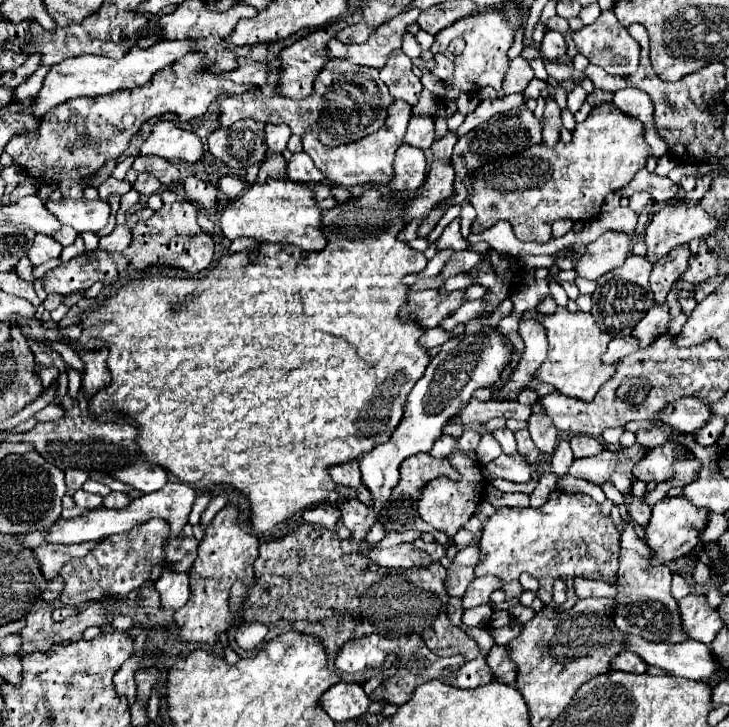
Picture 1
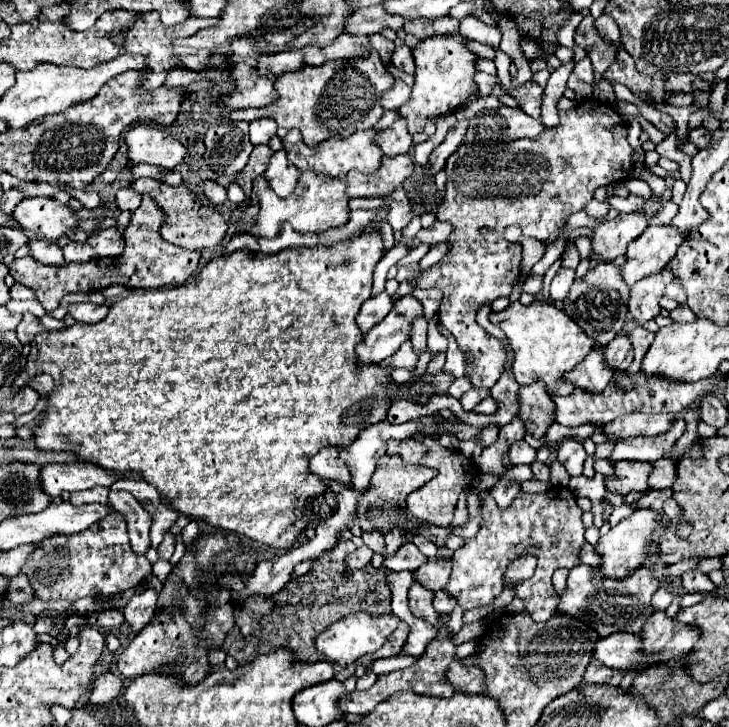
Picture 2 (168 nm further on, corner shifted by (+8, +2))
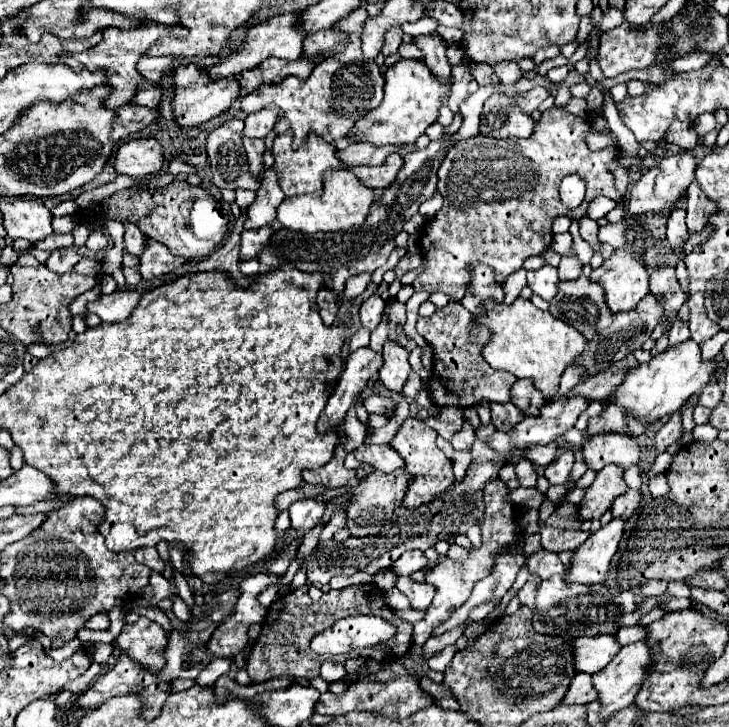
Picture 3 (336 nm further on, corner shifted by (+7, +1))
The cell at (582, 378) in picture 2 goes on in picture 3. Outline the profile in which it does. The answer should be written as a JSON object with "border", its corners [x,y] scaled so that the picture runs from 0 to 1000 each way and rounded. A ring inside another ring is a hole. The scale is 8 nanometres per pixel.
{"border":[[[791,543],[791,546],[759,546],[756,552],[750,552],[750,554],[745,557],[742,571],[738,574],[722,572],[717,579],[706,587],[706,596],[704,596],[704,598],[693,598],[690,593],[682,593],[682,596],[671,604],[671,615],[679,618],[679,620],[684,620],[693,631],[698,631],[698,623],[701,623],[704,615],[709,615],[709,618],[715,620],[715,626],[717,626],[717,618],[720,618],[723,612],[728,612],[728,609],[750,612],[750,609],[756,609],[764,598],[778,596],[778,593],[789,585],[791,574],[794,574],[805,560],[808,560],[808,554],[805,554],[805,549],[800,549],[797,543]]]}

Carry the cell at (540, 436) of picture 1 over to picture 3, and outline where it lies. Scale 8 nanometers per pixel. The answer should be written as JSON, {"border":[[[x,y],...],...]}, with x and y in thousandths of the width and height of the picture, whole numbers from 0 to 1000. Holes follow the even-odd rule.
{"border":[[[712,521],[701,532],[701,554],[717,565],[717,571],[739,571],[742,557],[748,554],[745,541],[726,524],[726,521]]]}

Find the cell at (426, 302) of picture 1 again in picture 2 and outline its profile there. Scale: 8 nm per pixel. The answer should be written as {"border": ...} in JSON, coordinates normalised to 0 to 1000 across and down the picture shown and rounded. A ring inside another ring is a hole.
{"border":[[[568,407],[546,413],[535,432],[488,476],[491,498],[513,501],[538,490],[562,465],[562,443],[573,435],[579,435],[579,418]]]}

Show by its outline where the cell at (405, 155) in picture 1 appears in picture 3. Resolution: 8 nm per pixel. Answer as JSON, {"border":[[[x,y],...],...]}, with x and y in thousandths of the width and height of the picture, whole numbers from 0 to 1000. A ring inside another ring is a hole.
{"border":[[[539,210],[539,213],[534,213],[531,221],[528,221],[525,227],[520,227],[520,230],[512,230],[512,227],[487,230],[487,241],[490,241],[490,246],[492,246],[498,254],[503,254],[503,257],[520,263],[520,260],[536,257],[536,252],[542,249],[545,238],[553,232],[553,224],[556,224],[553,216],[550,216],[547,210]]]}

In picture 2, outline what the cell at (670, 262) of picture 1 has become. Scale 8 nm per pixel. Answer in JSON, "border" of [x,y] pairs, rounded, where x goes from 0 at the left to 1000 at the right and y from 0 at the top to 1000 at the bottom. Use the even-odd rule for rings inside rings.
{"border":[[[908,371],[900,380],[883,382],[875,393],[867,393],[861,413],[861,432],[878,448],[889,440],[897,440],[905,432],[905,410],[911,407],[911,396],[922,388],[925,377]]]}

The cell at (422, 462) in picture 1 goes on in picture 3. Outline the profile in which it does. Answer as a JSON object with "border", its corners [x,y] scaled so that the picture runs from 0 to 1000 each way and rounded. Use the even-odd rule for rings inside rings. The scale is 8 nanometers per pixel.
{"border":[[[545,645],[539,651],[512,648],[506,656],[495,659],[481,673],[484,684],[476,697],[476,728],[481,730],[481,736],[484,739],[503,739],[503,736],[520,733],[523,725],[531,722],[531,717],[536,714],[542,700],[547,700],[553,695],[553,684],[556,684],[561,664],[564,664],[564,651],[558,645]]]}

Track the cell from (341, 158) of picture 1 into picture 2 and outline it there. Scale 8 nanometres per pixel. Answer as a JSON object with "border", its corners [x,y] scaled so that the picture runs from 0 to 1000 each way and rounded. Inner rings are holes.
{"border":[[[494,179],[488,184],[483,184],[480,190],[453,190],[453,193],[444,193],[439,195],[436,201],[425,204],[420,201],[414,193],[412,193],[412,184],[409,182],[395,182],[390,190],[387,190],[387,198],[390,198],[390,206],[392,206],[392,215],[395,220],[412,234],[412,237],[420,237],[420,234],[428,234],[433,239],[447,239],[447,242],[472,242],[477,239],[480,234],[491,234],[491,237],[499,237],[499,239],[508,239],[513,234],[519,234],[521,228],[521,217],[524,217],[524,209],[510,198],[513,193],[513,179]]]}

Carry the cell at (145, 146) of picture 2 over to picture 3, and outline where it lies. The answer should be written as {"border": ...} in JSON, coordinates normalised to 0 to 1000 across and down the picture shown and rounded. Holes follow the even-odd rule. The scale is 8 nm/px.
{"border":[[[213,188],[204,191],[180,191],[169,197],[158,210],[160,238],[180,241],[185,246],[213,241],[224,232],[226,213],[224,202]]]}

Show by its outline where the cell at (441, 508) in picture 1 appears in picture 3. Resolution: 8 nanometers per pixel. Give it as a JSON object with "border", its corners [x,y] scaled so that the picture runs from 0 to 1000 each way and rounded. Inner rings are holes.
{"border":[[[561,574],[536,607],[536,615],[556,631],[556,642],[569,653],[569,662],[561,667],[553,686],[553,695],[558,697],[578,697],[580,692],[591,692],[597,681],[605,681],[608,675],[613,675],[624,662],[621,637],[597,612],[597,604],[599,604],[599,596],[583,579]]]}

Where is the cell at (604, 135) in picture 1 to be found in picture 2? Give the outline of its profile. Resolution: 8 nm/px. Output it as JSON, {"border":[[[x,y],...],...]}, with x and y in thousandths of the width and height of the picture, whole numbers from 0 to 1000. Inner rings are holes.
{"border":[[[804,138],[790,143],[779,154],[765,157],[765,173],[749,176],[746,184],[741,184],[738,190],[713,190],[678,201],[634,198],[612,220],[609,228],[609,237],[615,242],[612,272],[601,286],[598,300],[604,305],[620,308],[620,322],[612,330],[617,347],[601,363],[576,374],[571,393],[604,396],[609,402],[601,426],[604,443],[615,451],[615,457],[620,457],[628,479],[645,487],[645,495],[639,495],[639,517],[647,525],[647,534],[675,534],[691,509],[689,470],[653,446],[653,426],[686,407],[700,407],[702,393],[711,388],[713,380],[713,338],[705,336],[700,347],[697,333],[691,330],[691,316],[700,308],[711,308],[719,325],[746,333],[757,319],[774,311],[782,294],[801,289],[801,283],[815,272],[818,259],[831,259],[867,242],[867,201],[859,193],[859,168],[837,143],[829,143],[823,138]],[[658,314],[669,314],[669,319],[658,322]]]}

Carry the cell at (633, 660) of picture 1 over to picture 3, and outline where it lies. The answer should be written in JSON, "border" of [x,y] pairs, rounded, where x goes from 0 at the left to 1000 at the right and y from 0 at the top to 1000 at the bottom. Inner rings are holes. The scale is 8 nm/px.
{"border":[[[791,926],[783,937],[783,945],[772,961],[772,967],[813,967],[813,975],[822,975],[822,956],[816,956],[816,942],[811,939],[811,928]]]}

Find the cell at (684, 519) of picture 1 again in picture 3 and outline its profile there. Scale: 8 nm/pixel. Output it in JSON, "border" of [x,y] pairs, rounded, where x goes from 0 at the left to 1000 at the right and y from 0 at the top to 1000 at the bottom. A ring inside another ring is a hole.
{"border":[[[844,711],[835,722],[827,722],[819,733],[813,733],[789,758],[778,799],[781,802],[800,802],[800,805],[827,802],[835,788],[838,769],[849,758],[855,728],[857,728],[857,714]]]}

